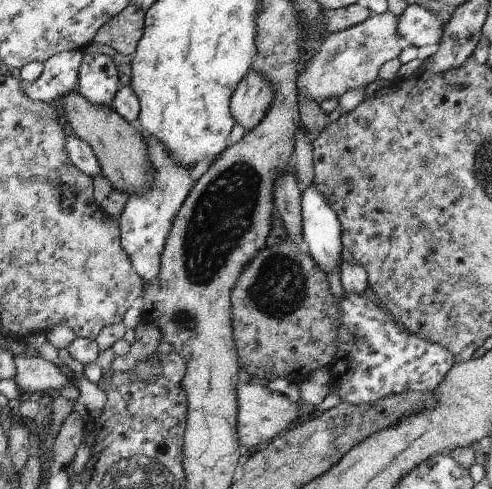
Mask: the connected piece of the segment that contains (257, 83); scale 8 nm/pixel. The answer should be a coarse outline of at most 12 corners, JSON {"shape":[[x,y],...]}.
{"shape":[[252,69],[231,100],[245,132],[273,103],[273,85]]}

